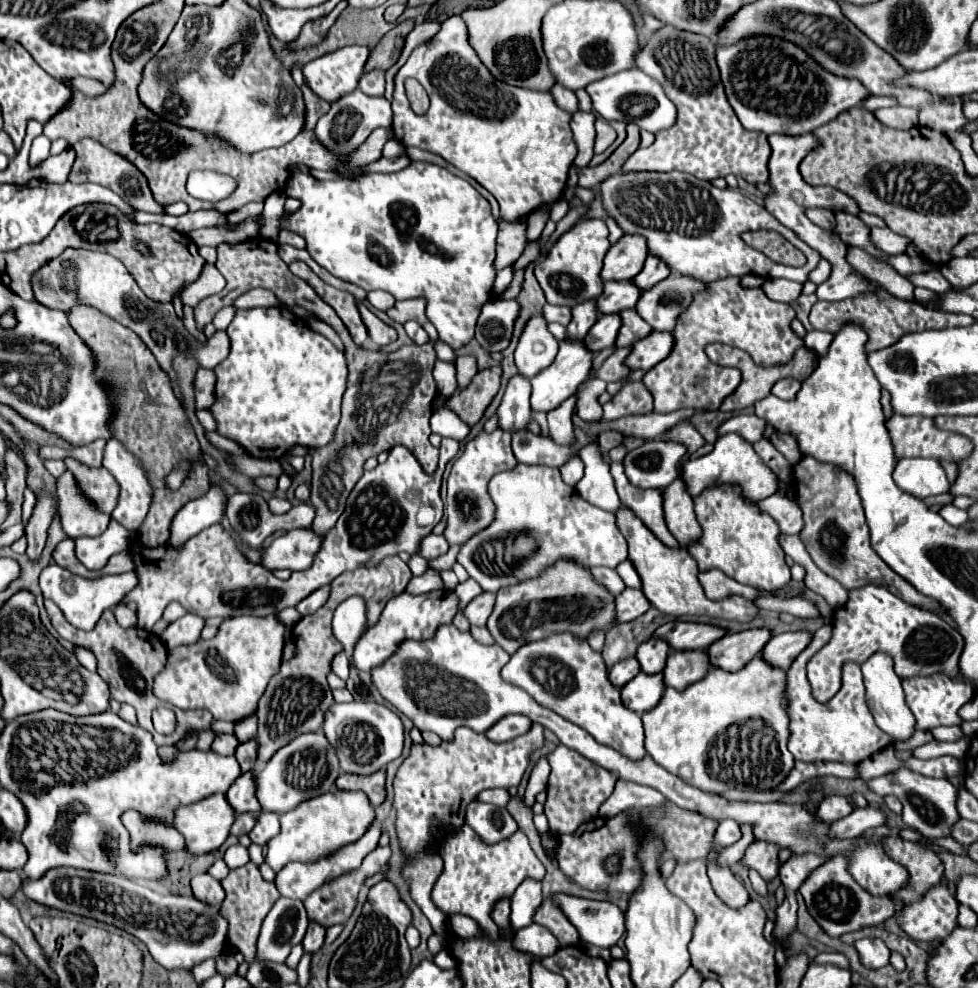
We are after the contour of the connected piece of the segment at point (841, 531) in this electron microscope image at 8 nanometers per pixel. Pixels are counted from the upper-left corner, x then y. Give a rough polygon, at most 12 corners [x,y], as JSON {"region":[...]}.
{"region":[[802,457],[798,533],[820,571],[846,589],[884,585],[944,611],[870,547],[854,479]]}

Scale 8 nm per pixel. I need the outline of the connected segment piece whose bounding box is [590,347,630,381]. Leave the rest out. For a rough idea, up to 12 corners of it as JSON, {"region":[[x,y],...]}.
{"region":[[630,347],[612,355],[590,373],[602,381],[620,381],[630,373],[622,365]]}

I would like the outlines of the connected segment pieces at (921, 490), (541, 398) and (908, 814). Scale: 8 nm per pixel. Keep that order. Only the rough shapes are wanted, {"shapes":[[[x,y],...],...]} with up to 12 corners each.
{"shapes":[[[904,457],[894,469],[902,491],[918,499],[948,493],[936,459]],[[562,341],[530,379],[532,411],[552,411],[588,377],[592,353]],[[908,767],[868,781],[904,805],[904,823],[928,839],[958,819],[956,787]]]}

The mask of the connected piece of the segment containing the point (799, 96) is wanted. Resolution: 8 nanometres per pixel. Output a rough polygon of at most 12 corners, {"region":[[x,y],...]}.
{"region":[[774,37],[716,57],[740,123],[810,133],[868,97]]}

